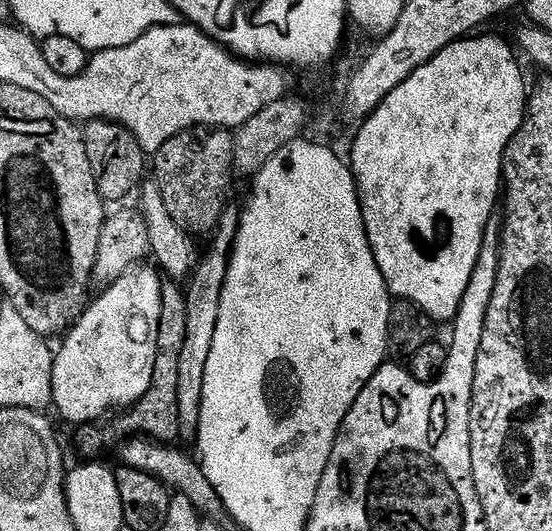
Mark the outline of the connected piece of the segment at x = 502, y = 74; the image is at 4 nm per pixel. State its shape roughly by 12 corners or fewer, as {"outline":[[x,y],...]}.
{"outline":[[468,35],[358,126],[392,298],[454,322],[529,85]]}

